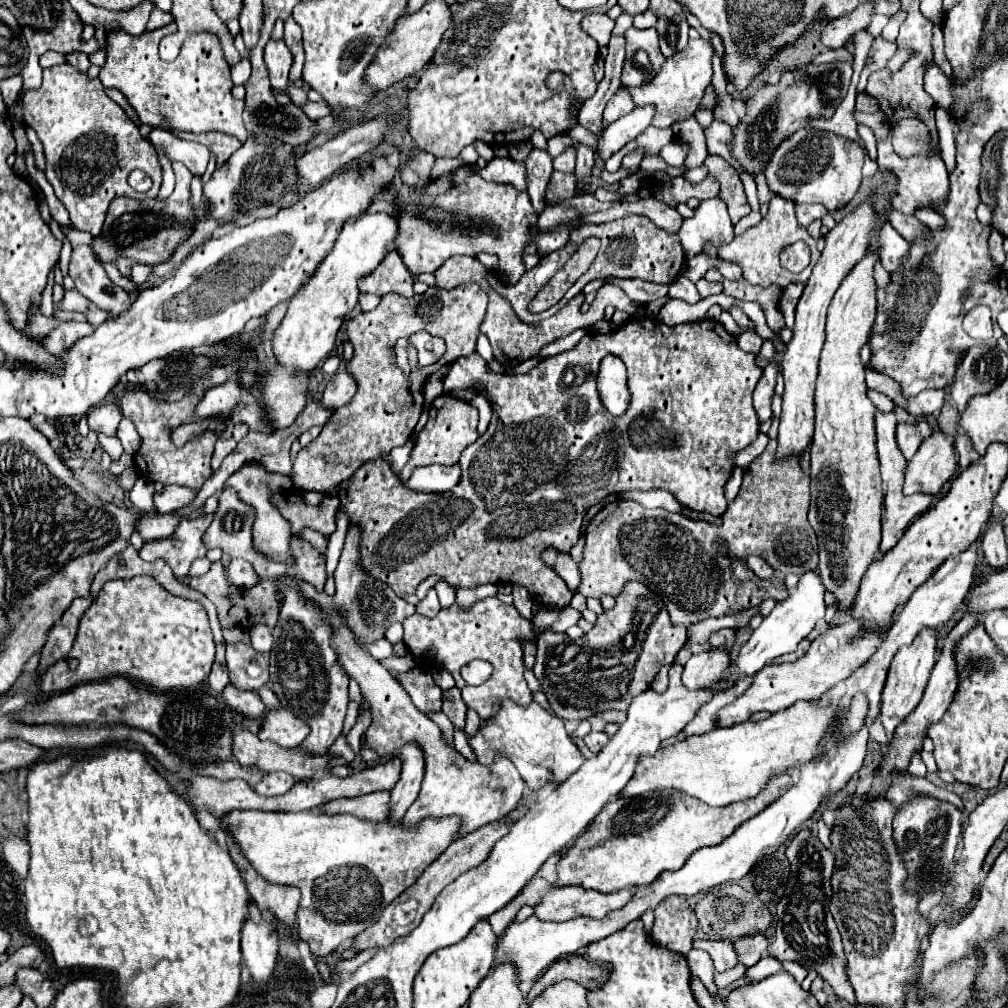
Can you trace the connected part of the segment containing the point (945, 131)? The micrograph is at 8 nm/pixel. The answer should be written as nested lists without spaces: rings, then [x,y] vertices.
[[[937,107],[935,110],[935,121],[939,135],[941,157],[944,163],[945,161],[953,161],[953,165],[951,165],[952,171],[956,159],[956,145],[953,132],[954,124],[951,123],[951,118],[948,112],[941,107]]]

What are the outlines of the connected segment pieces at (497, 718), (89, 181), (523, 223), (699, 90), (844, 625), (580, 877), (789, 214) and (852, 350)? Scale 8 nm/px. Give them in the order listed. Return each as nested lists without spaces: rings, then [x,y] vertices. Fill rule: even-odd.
[[[503,699],[495,715],[485,719],[479,731],[473,737],[469,737],[469,747],[479,763],[491,761],[495,753],[503,753],[505,757],[511,757],[511,761],[515,763],[515,767],[519,769],[521,777],[525,779],[531,791],[539,791],[547,783],[559,785],[567,779],[567,773],[575,773],[575,769],[583,765],[581,751],[569,739],[563,721],[551,715],[549,711],[545,711],[537,703],[529,703],[525,707],[525,705],[515,705],[509,699]]]
[[[69,63],[43,69],[43,85],[39,89],[29,89],[23,93],[23,121],[25,125],[35,129],[39,141],[43,143],[45,157],[47,157],[45,175],[49,183],[53,185],[57,199],[69,211],[71,225],[77,227],[79,231],[87,231],[93,237],[99,237],[107,207],[115,197],[121,197],[121,195],[133,197],[133,199],[157,197],[163,183],[163,177],[161,177],[163,173],[159,169],[156,149],[151,141],[141,137],[139,127],[127,117],[127,113],[105,95],[105,87],[101,85],[99,79],[89,81],[87,73],[77,71]],[[135,169],[144,171],[153,179],[153,187],[147,193],[137,193],[127,183],[127,177]]]
[[[471,173],[467,179],[453,185],[441,195],[431,197],[425,193],[425,189],[427,187],[403,185],[399,193],[393,193],[395,195],[393,199],[399,201],[397,205],[399,211],[395,215],[395,219],[399,221],[399,233],[393,243],[413,277],[421,273],[435,273],[435,269],[439,269],[453,255],[475,257],[485,251],[499,257],[499,273],[503,281],[515,283],[523,275],[523,251],[529,243],[537,245],[537,253],[557,251],[563,245],[567,245],[571,231],[577,229],[579,225],[585,225],[585,223],[599,225],[629,213],[645,215],[655,225],[659,225],[661,229],[667,229],[669,233],[677,233],[679,225],[683,223],[683,217],[675,209],[663,205],[661,201],[655,201],[653,197],[627,195],[627,197],[621,197],[607,211],[583,215],[567,225],[541,233],[535,227],[537,211],[533,209],[527,191],[519,191],[511,183],[503,183],[503,185],[489,183],[479,173]]]
[[[689,39],[689,45],[675,53],[673,57],[669,57],[663,67],[657,71],[657,75],[639,85],[639,87],[625,87],[627,93],[631,95],[635,107],[645,107],[645,105],[653,105],[655,107],[655,117],[651,121],[653,127],[659,129],[667,129],[677,121],[683,121],[685,117],[691,117],[703,97],[703,89],[711,83],[711,55],[713,55],[713,47],[711,43],[699,39]]]
[[[843,619],[839,625],[833,625],[825,633],[821,633],[801,659],[793,663],[783,663],[783,665],[765,665],[753,677],[751,687],[717,713],[715,717],[717,725],[731,727],[739,721],[747,721],[757,711],[777,713],[791,707],[797,701],[819,699],[835,683],[845,681],[859,665],[863,665],[863,661],[867,661],[867,657],[875,653],[875,649],[879,647],[879,641],[883,641],[881,631],[865,631],[861,621]]]
[[[775,775],[753,799],[739,801],[723,809],[711,809],[709,805],[703,805],[703,801],[683,797],[683,793],[671,793],[671,789],[639,799],[617,797],[603,807],[583,837],[565,851],[563,859],[557,863],[557,885],[583,885],[601,893],[623,889],[627,885],[649,885],[663,871],[681,869],[697,849],[721,843],[743,821],[761,813],[769,801],[781,797],[783,789],[787,789],[791,781],[793,779],[789,775]]]
[[[775,195],[771,201],[769,201],[769,213],[751,229],[747,229],[745,233],[737,235],[729,245],[725,245],[723,251],[719,251],[719,257],[723,259],[731,259],[731,261],[737,261],[743,269],[743,277],[753,283],[753,285],[761,285],[761,287],[769,287],[769,285],[779,285],[781,289],[787,287],[789,283],[795,283],[795,281],[801,281],[805,283],[807,277],[811,275],[813,265],[815,261],[819,259],[819,251],[817,251],[817,243],[815,239],[807,233],[805,227],[799,227],[797,225],[797,219],[795,219],[795,213],[793,213],[793,203]],[[795,241],[805,241],[811,249],[811,262],[809,267],[801,273],[791,273],[787,271],[785,267],[781,267],[779,263],[779,253],[783,251],[783,247],[787,245],[793,245]]]
[[[871,253],[851,269],[837,289],[829,313],[827,313],[827,339],[821,351],[819,377],[815,389],[815,435],[811,447],[811,509],[809,523],[815,529],[819,539],[819,575],[825,589],[835,593],[839,605],[845,613],[851,609],[851,601],[859,591],[863,573],[869,569],[881,541],[881,505],[883,489],[879,481],[879,461],[875,457],[875,405],[867,397],[865,385],[865,365],[859,359],[859,349],[867,343],[871,325],[875,321],[875,279],[873,265],[879,259],[877,253]]]

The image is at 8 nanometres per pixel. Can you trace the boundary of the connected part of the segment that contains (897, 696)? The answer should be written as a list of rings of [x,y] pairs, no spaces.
[[[923,629],[923,633],[919,633],[919,637],[915,639],[915,643],[903,647],[897,651],[889,675],[887,675],[887,683],[883,689],[883,699],[881,699],[881,723],[887,731],[887,737],[893,739],[893,733],[897,729],[899,723],[903,723],[913,709],[919,705],[925,685],[929,681],[929,675],[933,671],[935,665],[935,645],[937,645],[937,631],[935,629]]]

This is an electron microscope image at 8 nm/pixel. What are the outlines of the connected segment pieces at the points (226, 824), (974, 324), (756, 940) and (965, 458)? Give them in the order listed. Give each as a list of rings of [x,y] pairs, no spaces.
[[[233,811],[229,815],[225,815],[221,821],[221,831],[233,835],[233,839],[237,841],[237,845],[241,847],[243,855],[249,859],[249,863],[257,869],[257,873],[271,881],[271,883],[277,883],[277,885],[295,885],[299,887],[301,891],[301,901],[299,901],[299,923],[297,923],[297,929],[299,929],[299,935],[309,943],[311,947],[311,953],[317,955],[317,957],[327,957],[329,953],[333,953],[341,943],[357,937],[363,929],[367,929],[367,925],[371,925],[371,921],[375,921],[375,917],[379,917],[379,913],[383,913],[383,909],[395,899],[399,897],[401,891],[405,891],[407,887],[411,887],[419,875],[427,869],[427,865],[431,865],[457,837],[459,837],[459,829],[461,829],[461,819],[459,817],[443,817],[443,819],[433,819],[433,817],[425,817],[423,821],[419,821],[413,827],[405,827],[403,823],[389,823],[389,821],[383,821],[383,823],[373,823],[373,821],[367,821],[367,819],[359,819],[355,815],[327,815],[327,813],[315,813],[315,811],[299,811],[299,813],[261,813],[261,811]]]
[[[973,307],[963,319],[963,329],[973,339],[989,339],[989,307]]]
[[[763,933],[747,935],[747,937],[739,939],[739,941],[735,941],[735,951],[737,951],[739,963],[743,963],[747,967],[755,965],[763,957],[767,947],[769,947],[769,939]]]
[[[957,437],[955,448],[957,450],[957,457],[959,457],[959,469],[965,469],[965,467],[969,467],[973,461],[979,459],[977,451],[971,447],[971,443],[969,443],[967,437]]]

